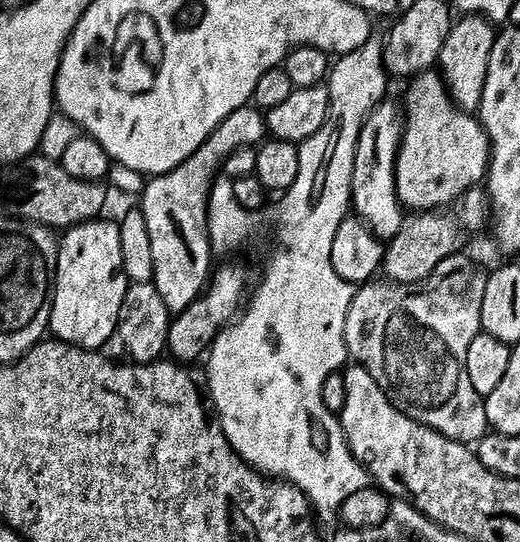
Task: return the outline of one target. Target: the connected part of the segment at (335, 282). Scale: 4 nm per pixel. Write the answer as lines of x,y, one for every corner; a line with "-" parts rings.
369,40
359,46
358,49
350,51
349,54
339,55
331,63
326,79
328,95
330,96
328,115
322,124
322,128
318,128
318,132
314,132
312,138
307,138
304,142
299,143
298,176
294,180
294,184
290,184
288,191
279,195
280,207
276,210
276,243
273,244
272,251
268,254
268,263
264,266
264,282
257,284
256,291
253,294
251,291
242,313
231,325
218,332
218,336
206,351
206,359
208,358
208,366
206,365
206,389
216,416
220,420
220,426
224,429
224,435
228,443
240,455
240,459
247,462
253,470
259,470
265,476
271,476
273,479
283,480
289,482
292,486
298,487
306,495
309,506
312,507
317,515
335,515
349,496
359,490
369,489
370,486
368,469
350,452
348,441
340,427
339,417
323,404
322,386
326,376
339,371
349,361
346,340
344,339
344,329
346,328
346,312
350,308
350,300
356,295
357,291
357,287
353,283
342,280
342,276
338,276
338,272
334,272
334,264
330,264
330,244
328,242
334,240
334,228
338,224
342,224
342,220
346,217
346,211
349,209
352,201
352,193
350,192
352,153
358,144
360,129
363,122
368,119
368,113
371,112
372,107
377,102
385,97
384,78
386,79
384,55
381,43
379,41
376,42
376,40

